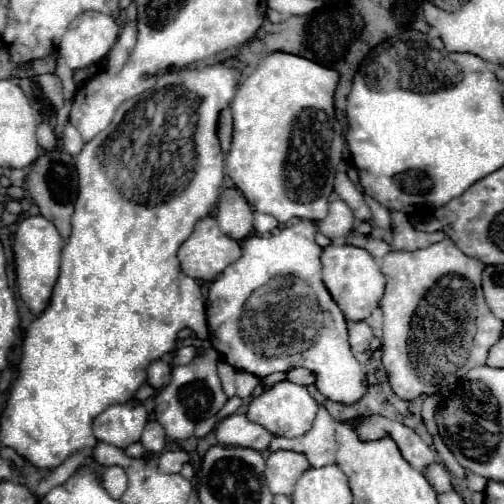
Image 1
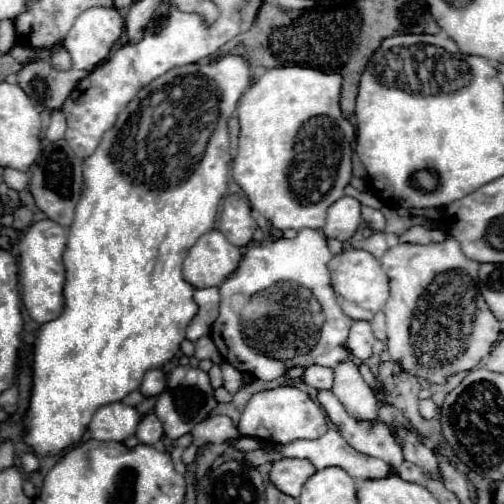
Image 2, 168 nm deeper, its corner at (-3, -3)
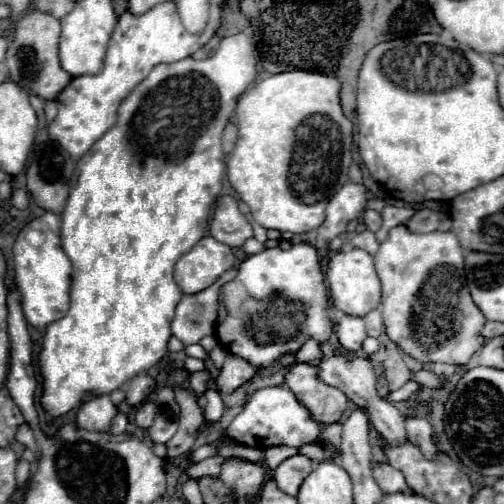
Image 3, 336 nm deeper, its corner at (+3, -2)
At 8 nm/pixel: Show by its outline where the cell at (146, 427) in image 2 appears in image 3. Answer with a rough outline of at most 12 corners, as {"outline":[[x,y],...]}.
{"outline":[[146,402],[136,410],[136,426],[148,428],[154,422],[156,404]]}

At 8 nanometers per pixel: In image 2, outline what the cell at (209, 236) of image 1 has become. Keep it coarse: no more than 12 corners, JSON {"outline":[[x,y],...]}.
{"outline":[[216,229],[184,259],[184,279],[220,287],[240,249]]}

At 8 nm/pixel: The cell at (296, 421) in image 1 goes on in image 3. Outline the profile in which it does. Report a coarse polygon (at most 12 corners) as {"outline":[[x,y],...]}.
{"outline":[[286,386],[260,388],[226,428],[254,448],[316,442]]}

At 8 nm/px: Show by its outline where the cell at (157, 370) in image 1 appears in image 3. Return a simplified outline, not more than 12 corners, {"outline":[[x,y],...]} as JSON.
{"outline":[[148,374],[134,376],[126,390],[126,402],[138,408],[154,390]]}

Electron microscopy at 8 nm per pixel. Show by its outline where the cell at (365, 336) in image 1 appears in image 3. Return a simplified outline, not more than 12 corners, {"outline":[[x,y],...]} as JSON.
{"outline":[[340,316],[336,336],[348,352],[358,352],[368,336],[364,320]]}

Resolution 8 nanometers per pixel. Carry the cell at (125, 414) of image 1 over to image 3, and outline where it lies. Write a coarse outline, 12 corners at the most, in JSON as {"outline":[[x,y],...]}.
{"outline":[[96,396],[76,412],[76,424],[108,432],[116,416],[110,396]]}

